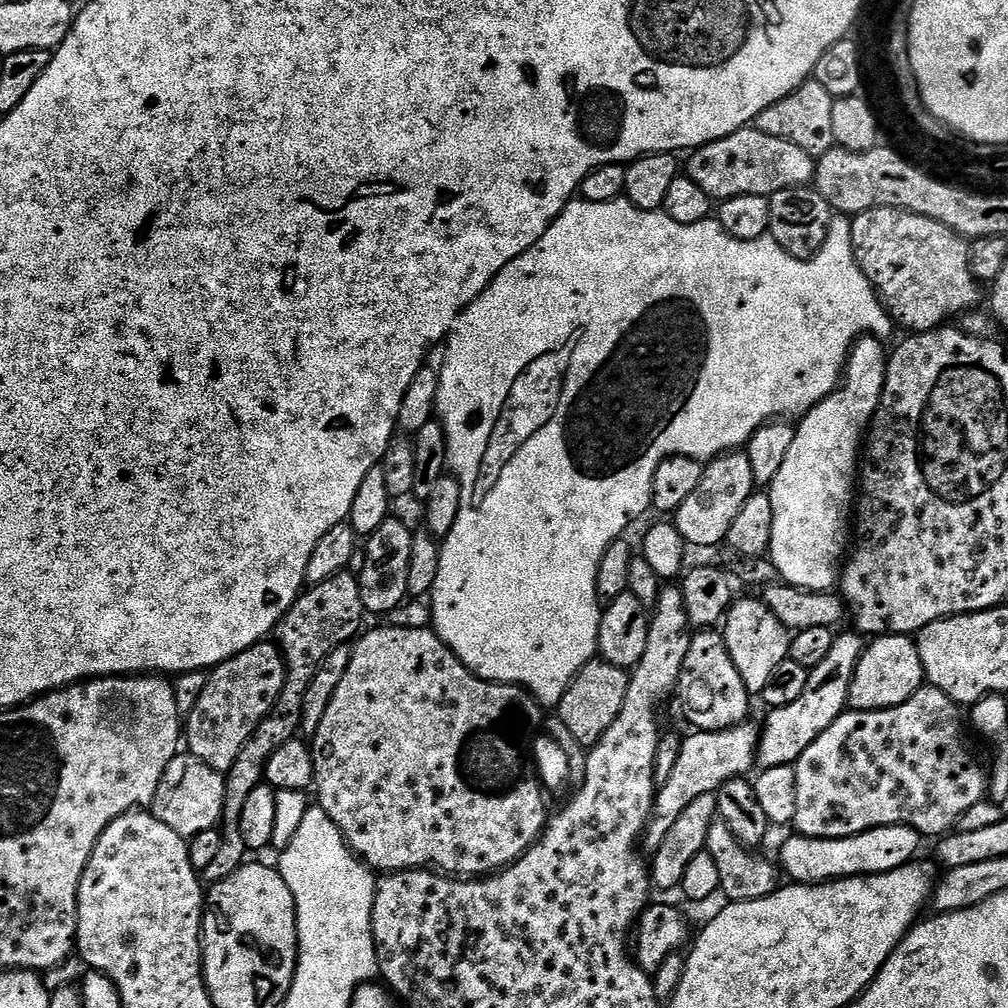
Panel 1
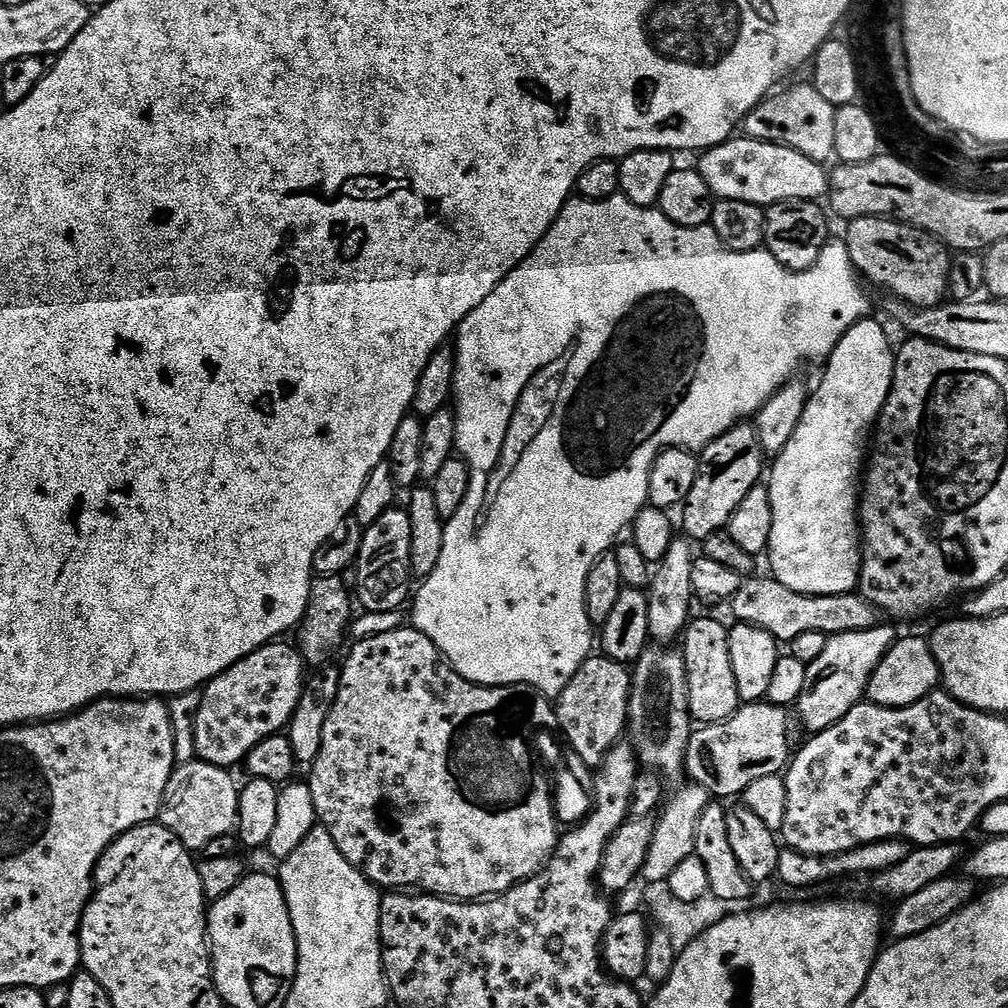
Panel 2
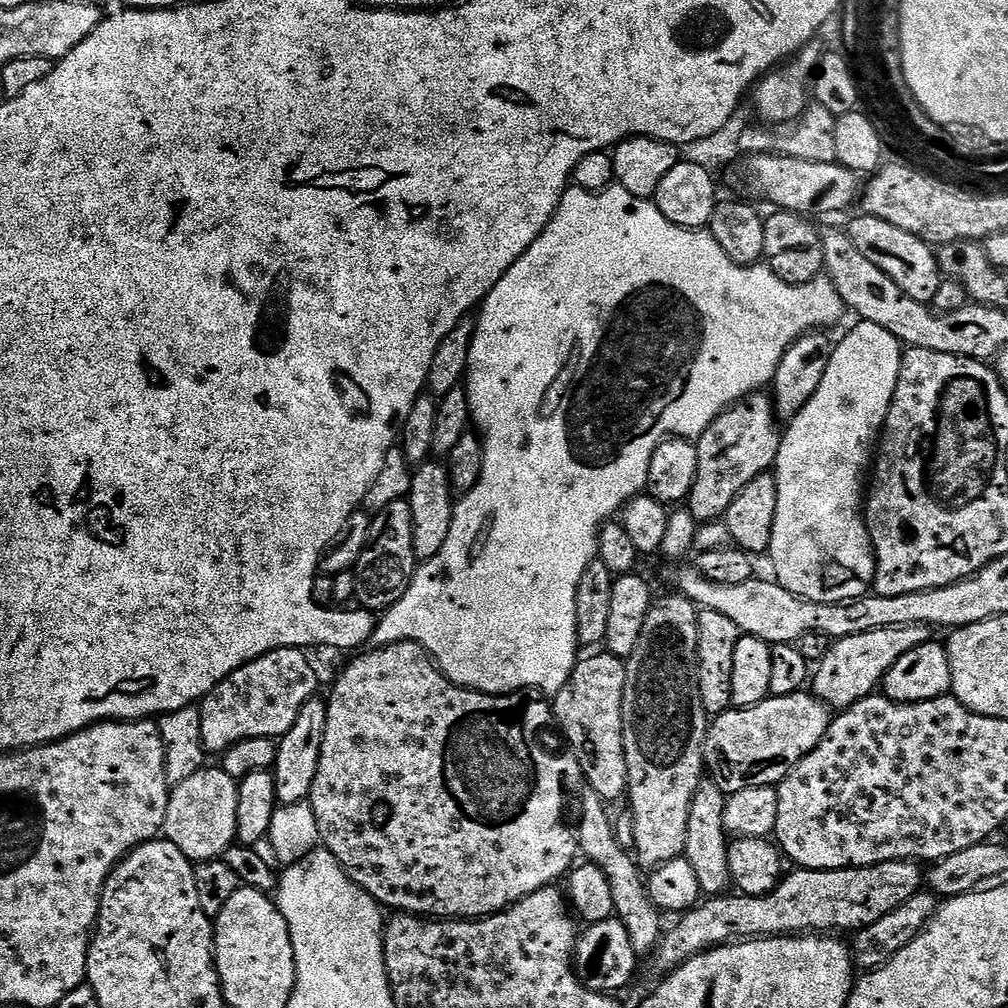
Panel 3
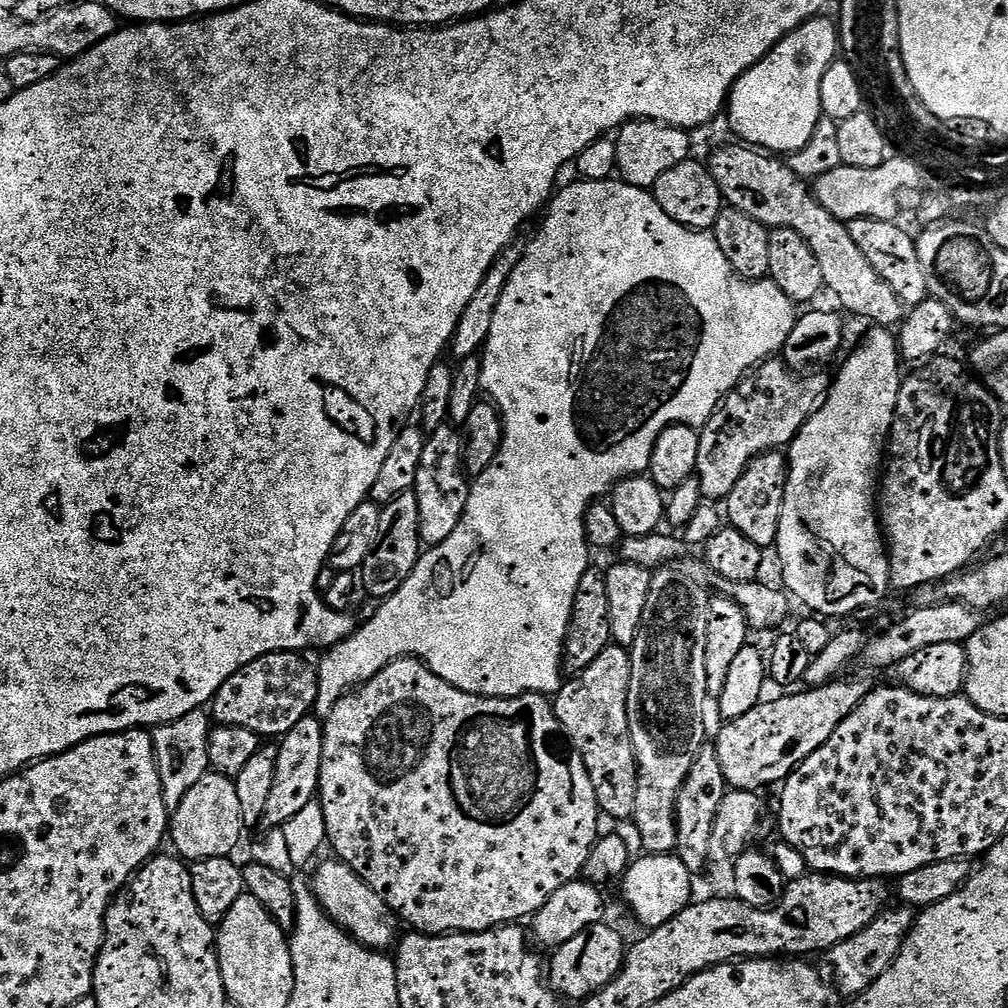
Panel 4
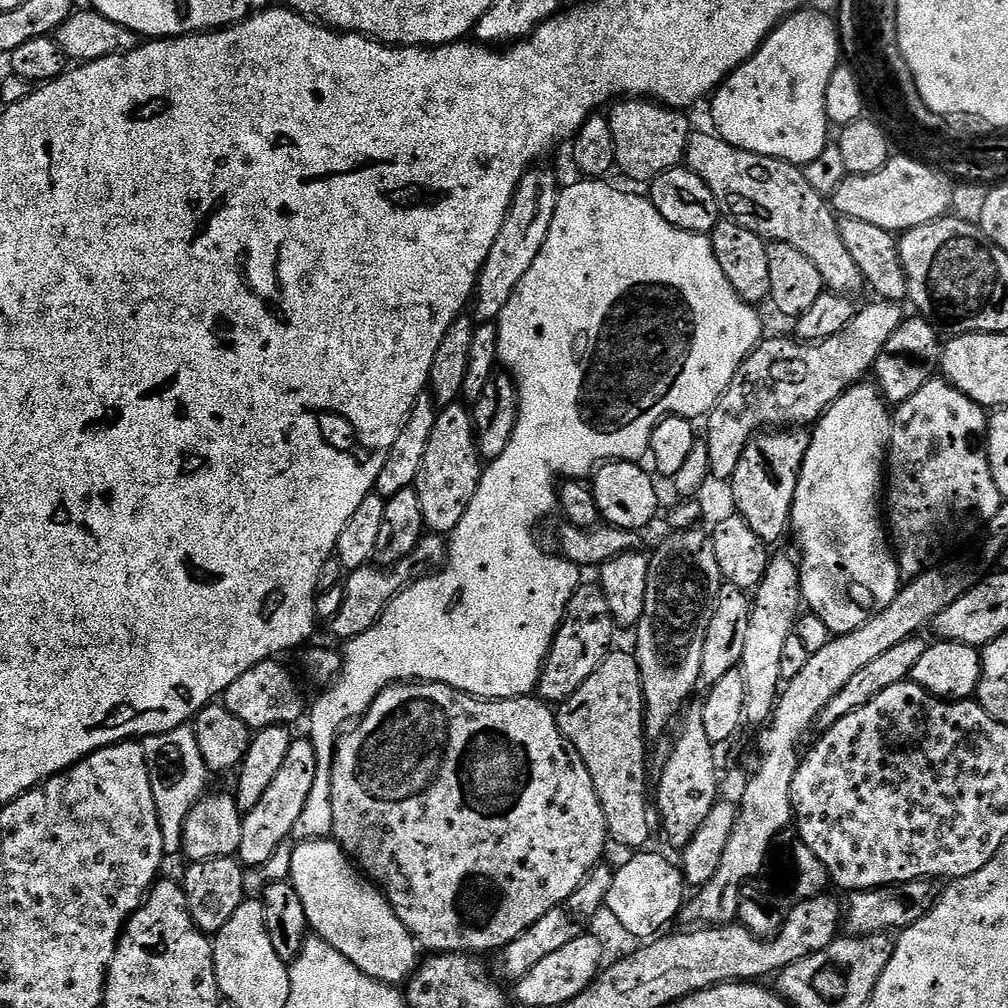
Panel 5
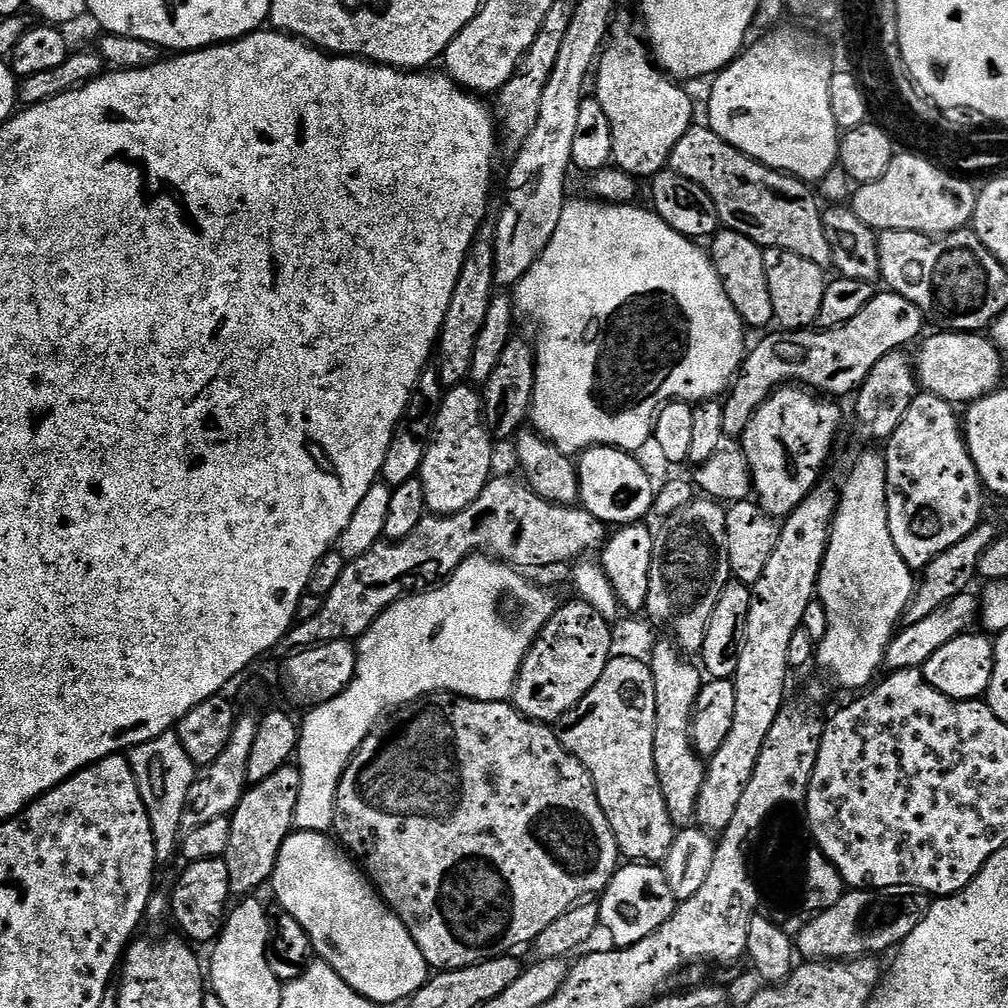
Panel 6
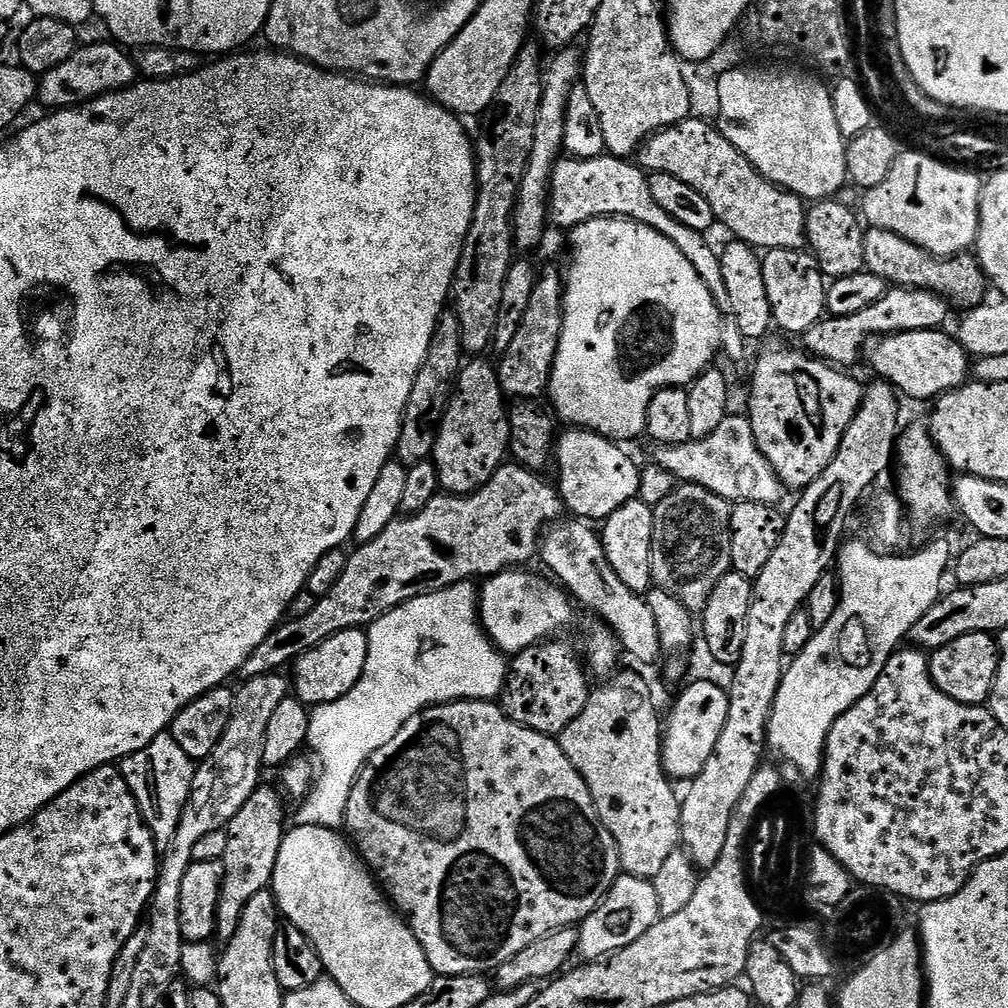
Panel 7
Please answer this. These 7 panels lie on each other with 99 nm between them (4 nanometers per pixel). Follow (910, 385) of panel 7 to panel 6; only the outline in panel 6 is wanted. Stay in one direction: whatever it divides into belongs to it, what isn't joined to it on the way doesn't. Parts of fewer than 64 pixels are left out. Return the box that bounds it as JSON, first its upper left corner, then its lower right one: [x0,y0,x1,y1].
[914,330,1002,406]

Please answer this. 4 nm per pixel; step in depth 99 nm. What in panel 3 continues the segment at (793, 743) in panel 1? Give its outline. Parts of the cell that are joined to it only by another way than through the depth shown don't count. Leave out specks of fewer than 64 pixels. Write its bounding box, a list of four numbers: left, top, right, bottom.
[810,624,933,710]

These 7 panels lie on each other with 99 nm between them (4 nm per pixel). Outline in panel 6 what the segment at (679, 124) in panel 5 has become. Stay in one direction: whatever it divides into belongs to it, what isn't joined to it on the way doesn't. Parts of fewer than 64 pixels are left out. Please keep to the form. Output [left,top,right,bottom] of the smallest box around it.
[594,14,696,178]

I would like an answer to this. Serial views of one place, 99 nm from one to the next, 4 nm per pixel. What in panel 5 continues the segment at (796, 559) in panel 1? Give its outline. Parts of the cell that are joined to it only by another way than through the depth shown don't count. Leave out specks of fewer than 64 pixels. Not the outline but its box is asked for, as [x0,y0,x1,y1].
[791,382,902,636]

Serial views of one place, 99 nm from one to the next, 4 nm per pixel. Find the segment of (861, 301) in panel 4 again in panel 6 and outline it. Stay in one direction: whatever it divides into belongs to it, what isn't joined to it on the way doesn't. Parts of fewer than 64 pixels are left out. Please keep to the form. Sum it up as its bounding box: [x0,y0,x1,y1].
[670,126,832,270]

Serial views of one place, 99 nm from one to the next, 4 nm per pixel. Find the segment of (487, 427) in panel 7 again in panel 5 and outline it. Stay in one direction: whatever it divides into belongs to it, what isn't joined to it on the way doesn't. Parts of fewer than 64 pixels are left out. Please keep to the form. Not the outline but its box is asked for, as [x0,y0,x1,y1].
[414,402,482,534]

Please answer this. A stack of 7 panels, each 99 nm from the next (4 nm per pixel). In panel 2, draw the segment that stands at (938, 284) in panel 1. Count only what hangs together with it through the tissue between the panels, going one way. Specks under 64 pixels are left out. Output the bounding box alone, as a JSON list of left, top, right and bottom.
[846,216,950,308]

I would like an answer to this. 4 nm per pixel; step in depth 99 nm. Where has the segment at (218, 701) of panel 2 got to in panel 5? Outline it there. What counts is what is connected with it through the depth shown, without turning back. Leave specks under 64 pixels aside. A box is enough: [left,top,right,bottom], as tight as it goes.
[222,658,305,730]

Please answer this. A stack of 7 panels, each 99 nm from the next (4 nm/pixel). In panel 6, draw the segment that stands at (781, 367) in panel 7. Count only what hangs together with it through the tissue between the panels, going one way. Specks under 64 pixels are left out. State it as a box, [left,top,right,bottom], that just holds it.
[742,386,840,518]

